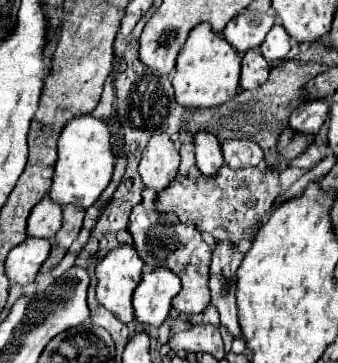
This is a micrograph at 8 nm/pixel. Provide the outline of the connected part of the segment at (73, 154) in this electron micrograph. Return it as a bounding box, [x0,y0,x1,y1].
[47,115,115,211]

